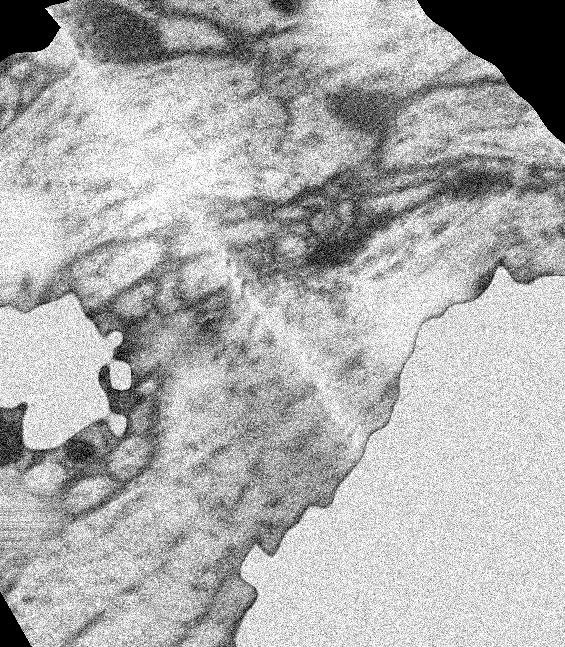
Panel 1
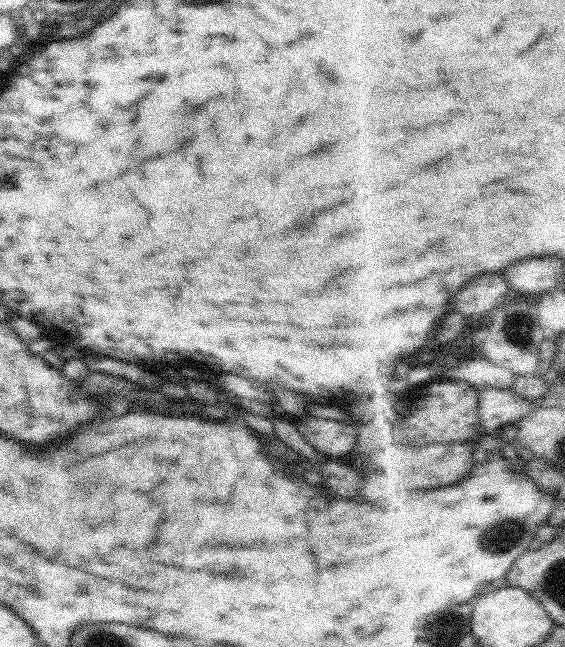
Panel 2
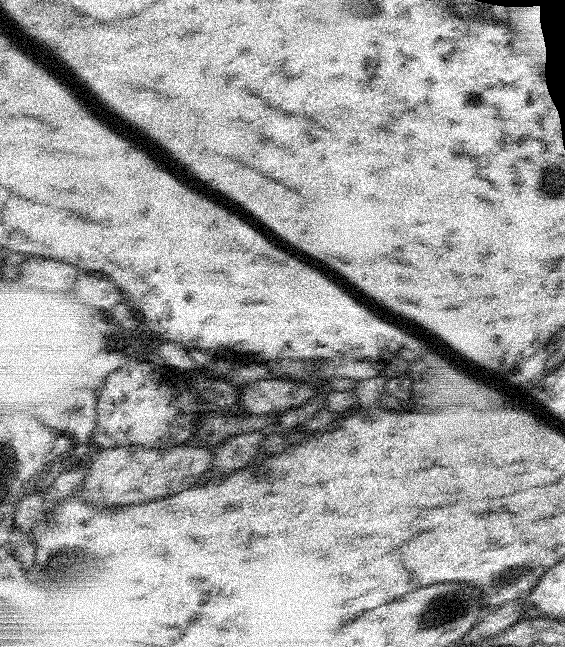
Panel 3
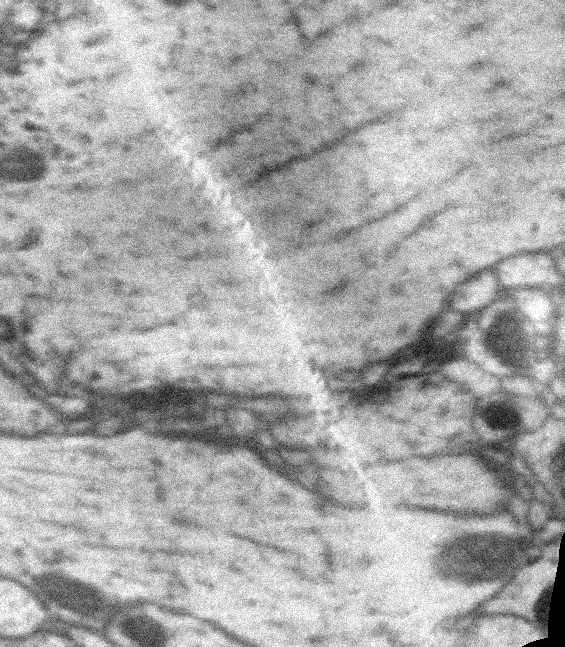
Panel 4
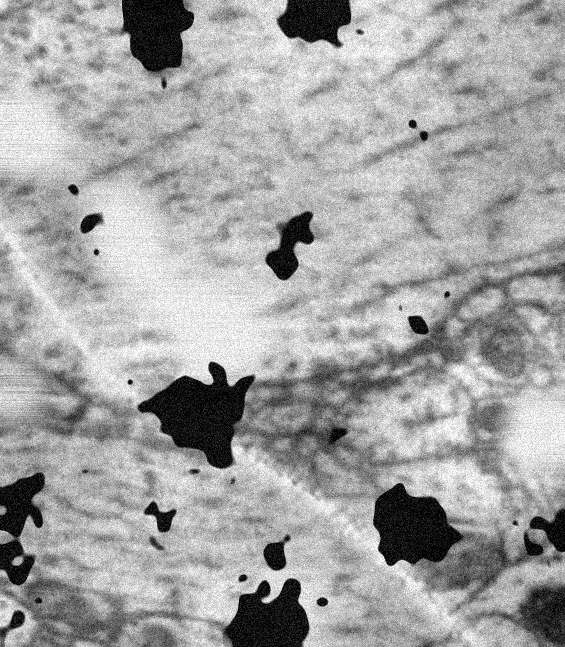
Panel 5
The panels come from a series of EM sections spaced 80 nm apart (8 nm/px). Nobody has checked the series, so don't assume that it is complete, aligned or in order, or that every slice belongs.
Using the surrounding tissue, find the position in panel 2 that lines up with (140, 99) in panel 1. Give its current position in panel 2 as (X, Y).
(293, 610)

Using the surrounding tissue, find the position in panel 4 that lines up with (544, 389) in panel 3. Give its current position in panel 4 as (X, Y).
(12, 375)

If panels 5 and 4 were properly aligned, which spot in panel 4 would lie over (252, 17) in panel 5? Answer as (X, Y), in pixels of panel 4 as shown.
(258, 10)

